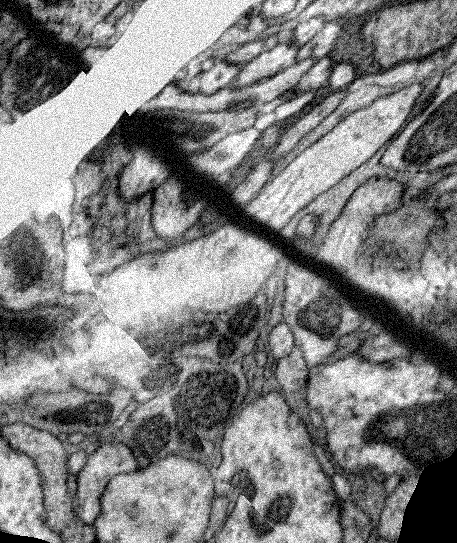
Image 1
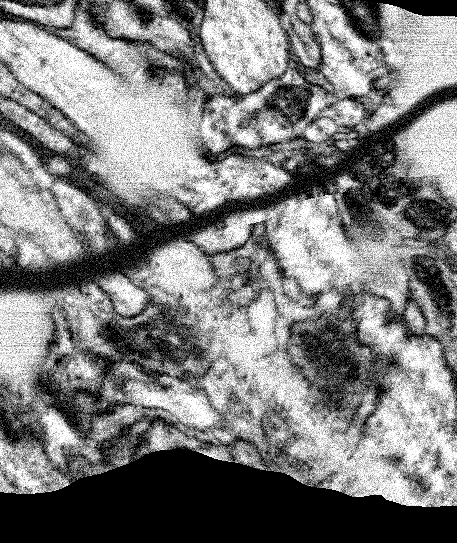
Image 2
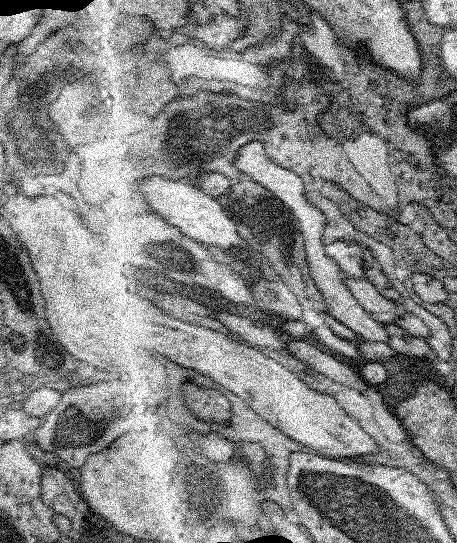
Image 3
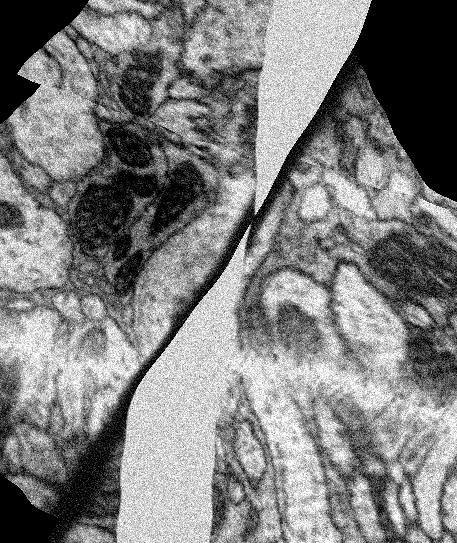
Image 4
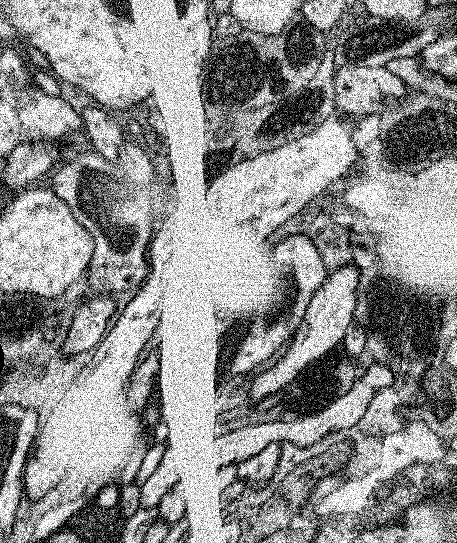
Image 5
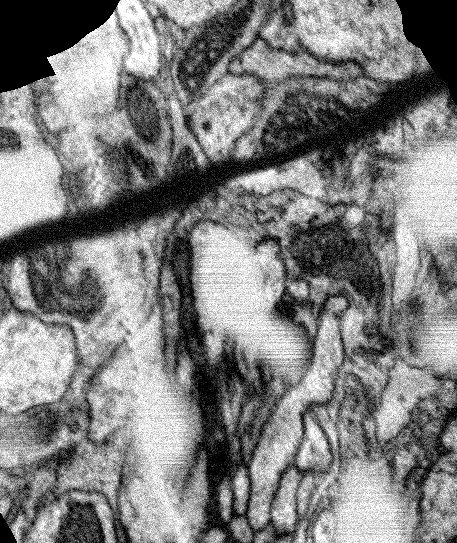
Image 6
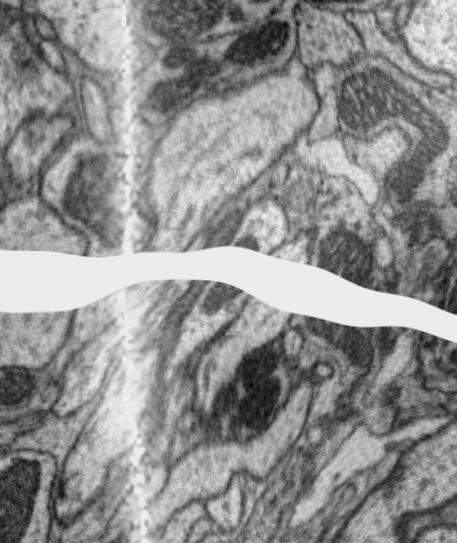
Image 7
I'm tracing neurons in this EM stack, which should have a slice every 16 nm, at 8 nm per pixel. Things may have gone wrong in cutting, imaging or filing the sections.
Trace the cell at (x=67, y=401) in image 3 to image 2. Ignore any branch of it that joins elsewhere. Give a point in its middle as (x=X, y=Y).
(x=279, y=111)

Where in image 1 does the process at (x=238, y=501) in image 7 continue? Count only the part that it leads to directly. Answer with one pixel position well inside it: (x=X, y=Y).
(x=222, y=72)

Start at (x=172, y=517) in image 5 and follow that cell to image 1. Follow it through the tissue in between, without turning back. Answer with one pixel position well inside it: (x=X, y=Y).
(x=266, y=64)

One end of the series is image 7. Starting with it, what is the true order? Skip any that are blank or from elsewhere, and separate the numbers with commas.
7, 6, 5, 4, 3, 2, 1

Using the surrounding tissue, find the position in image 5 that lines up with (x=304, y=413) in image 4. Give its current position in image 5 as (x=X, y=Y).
(x=149, y=343)

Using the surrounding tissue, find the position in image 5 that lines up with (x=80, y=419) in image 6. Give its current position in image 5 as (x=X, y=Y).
(x=59, y=328)

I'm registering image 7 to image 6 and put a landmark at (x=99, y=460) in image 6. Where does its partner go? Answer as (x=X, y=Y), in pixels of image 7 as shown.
(x=59, y=429)

